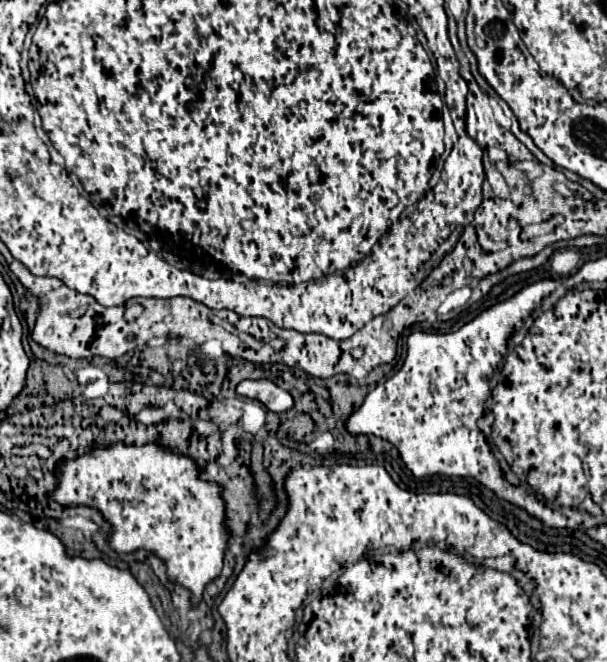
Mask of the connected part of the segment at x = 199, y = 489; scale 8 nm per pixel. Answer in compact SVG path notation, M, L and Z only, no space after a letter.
M96 443L84 455L76 459L62 459L56 465L56 487L48 493L50 499L62 507L92 507L110 523L108 543L116 553L134 553L146 549L166 563L166 575L170 583L182 585L192 593L192 605L198 607L202 601L204 587L222 573L224 555L230 539L230 529L226 527L226 503L222 499L222 487L212 481L200 479L200 467L196 461L184 453L170 451L164 445L126 445L114 443L108 447L98 447Z

